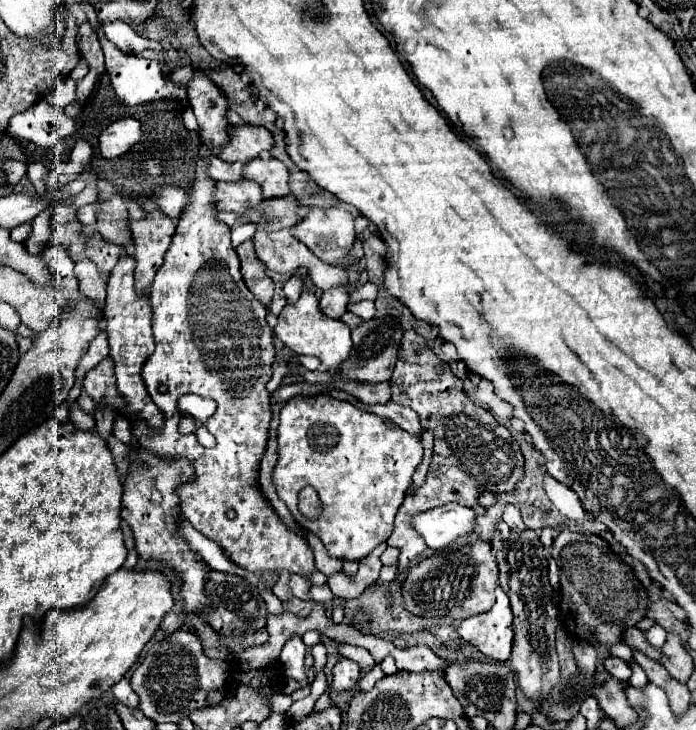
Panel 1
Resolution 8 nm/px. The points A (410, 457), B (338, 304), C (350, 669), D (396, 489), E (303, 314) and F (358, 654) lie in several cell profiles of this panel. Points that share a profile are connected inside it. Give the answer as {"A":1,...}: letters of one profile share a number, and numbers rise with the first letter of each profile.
{"A":1,"B":2,"C":3,"D":1,"E":4,"F":5}

